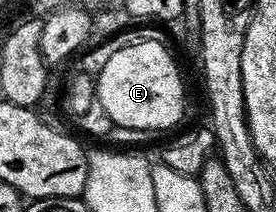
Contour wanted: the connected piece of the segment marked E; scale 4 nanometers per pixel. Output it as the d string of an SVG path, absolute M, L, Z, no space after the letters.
M137 41L134 45L124 47L120 51L116 51L116 55L112 55L112 59L108 59L108 63L104 63L104 67L97 70L98 77L98 93L96 99L103 105L104 111L107 112L110 119L118 129L170 129L173 125L178 125L182 121L182 112L186 109L186 89L182 86L182 73L178 70L178 65L174 62L174 57L165 49L162 41Z

